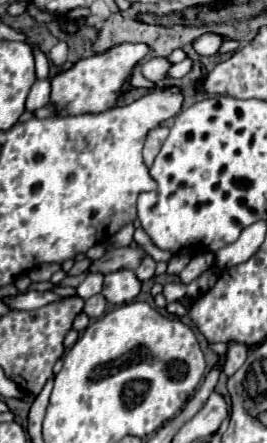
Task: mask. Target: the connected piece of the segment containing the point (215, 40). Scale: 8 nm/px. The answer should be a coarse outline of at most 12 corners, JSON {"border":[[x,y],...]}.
{"border":[[205,33],[193,41],[197,55],[215,55],[223,37]]}

